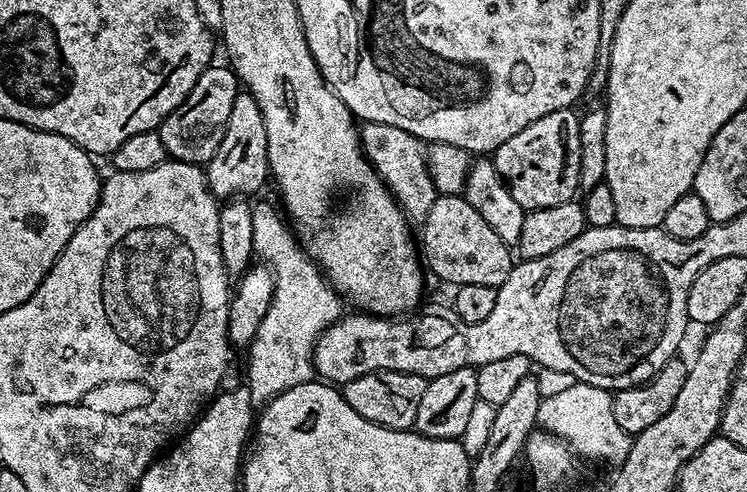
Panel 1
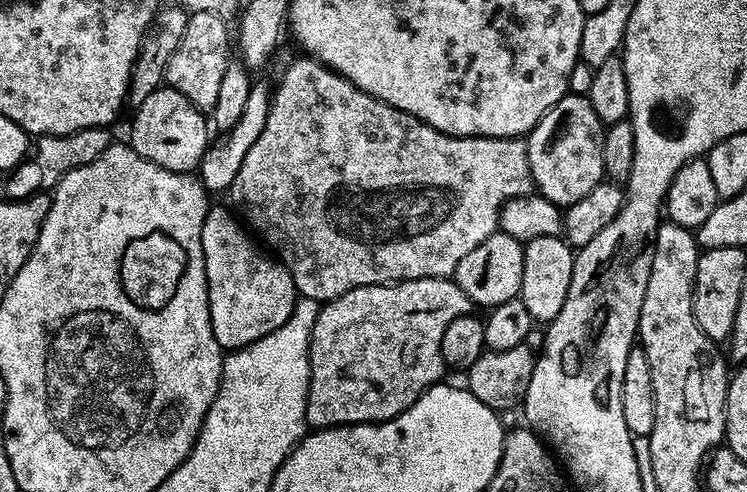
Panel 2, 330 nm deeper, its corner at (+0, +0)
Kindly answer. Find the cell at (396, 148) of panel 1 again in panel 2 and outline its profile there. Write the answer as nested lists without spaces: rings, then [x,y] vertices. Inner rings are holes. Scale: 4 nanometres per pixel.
[[[307,54],[299,58],[301,60],[292,60],[285,66],[276,88],[274,84],[266,126],[262,134],[258,134],[258,142],[254,142],[254,146],[250,146],[250,151],[246,153],[246,158],[242,158],[242,166],[232,183],[230,197],[232,196],[233,204],[231,207],[243,217],[247,227],[275,253],[281,264],[286,265],[297,293],[303,299],[327,302],[362,286],[398,284],[401,280],[422,278],[442,280],[451,277],[458,262],[462,262],[462,258],[466,258],[466,254],[470,254],[474,246],[482,246],[482,242],[486,242],[490,234],[498,231],[501,206],[507,200],[527,196],[533,191],[528,145],[523,139],[515,136],[510,138],[448,136],[445,132],[434,130],[434,126],[366,94],[361,88],[354,86],[354,82],[321,64],[319,60],[313,60]]]

